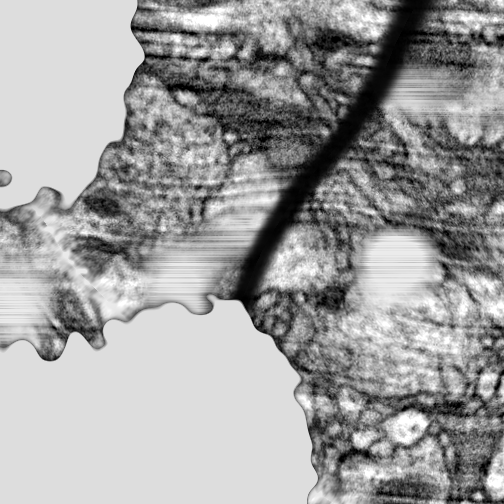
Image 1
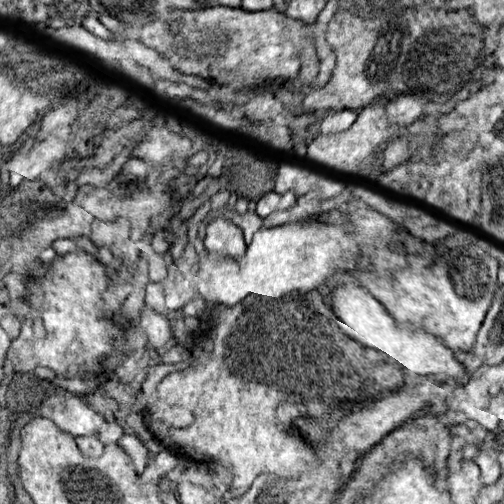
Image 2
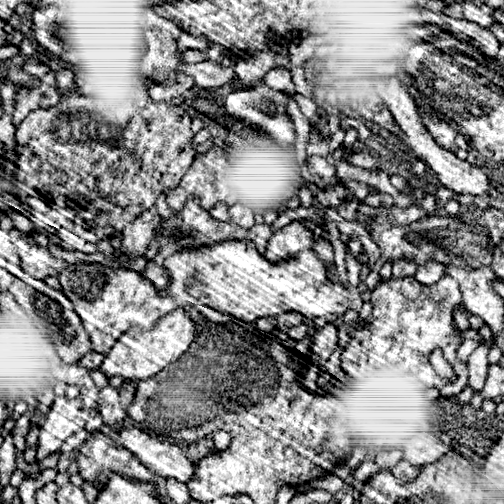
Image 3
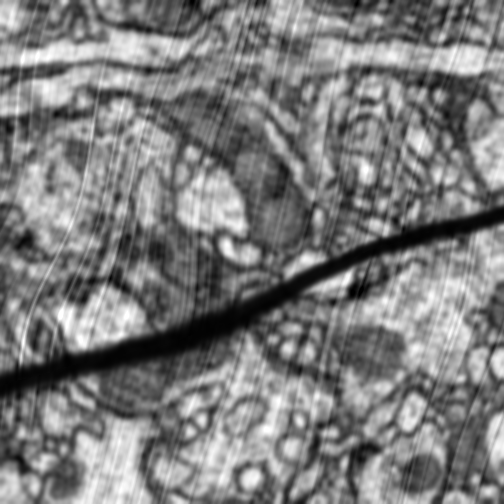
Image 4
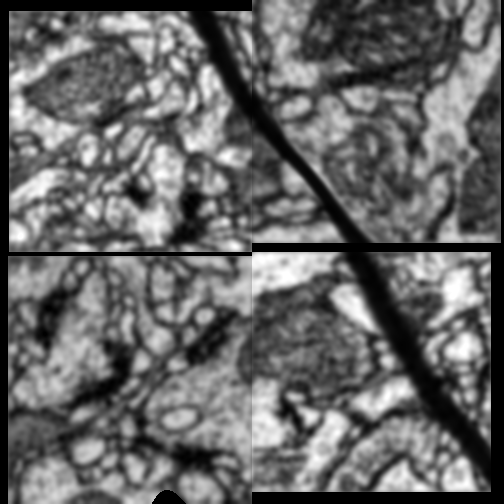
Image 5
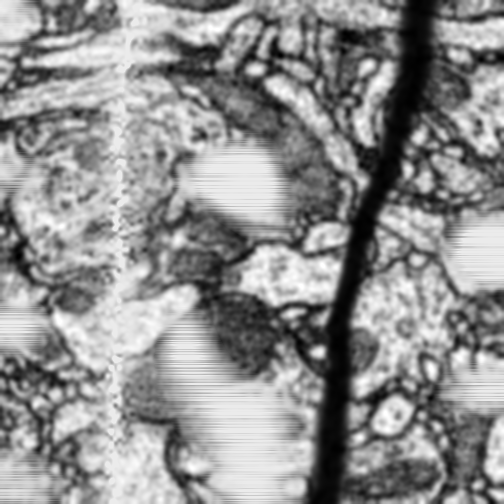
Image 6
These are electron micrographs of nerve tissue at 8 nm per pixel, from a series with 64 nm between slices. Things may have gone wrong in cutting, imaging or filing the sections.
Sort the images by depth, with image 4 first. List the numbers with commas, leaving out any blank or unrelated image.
4, 6, 1, 3, 2, 5

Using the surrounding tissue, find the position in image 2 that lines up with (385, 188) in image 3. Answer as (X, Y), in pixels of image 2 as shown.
(125, 178)

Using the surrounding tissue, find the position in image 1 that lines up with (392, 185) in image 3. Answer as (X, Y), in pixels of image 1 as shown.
(368, 161)

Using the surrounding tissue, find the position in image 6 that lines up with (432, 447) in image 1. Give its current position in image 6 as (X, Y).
(422, 437)

